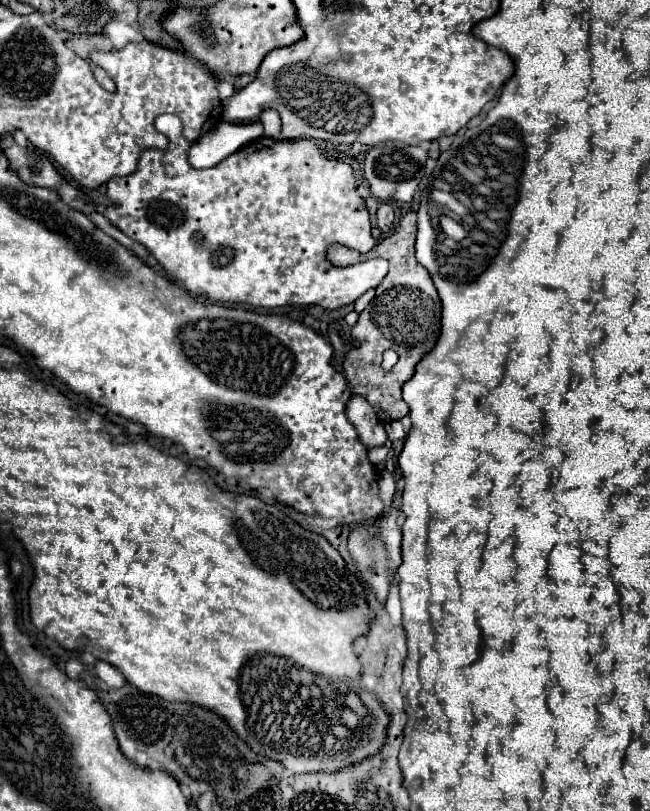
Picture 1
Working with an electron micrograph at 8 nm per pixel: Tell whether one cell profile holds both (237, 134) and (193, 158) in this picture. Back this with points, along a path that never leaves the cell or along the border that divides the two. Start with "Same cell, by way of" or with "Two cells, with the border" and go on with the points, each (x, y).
Same cell, by way of (214, 157)

